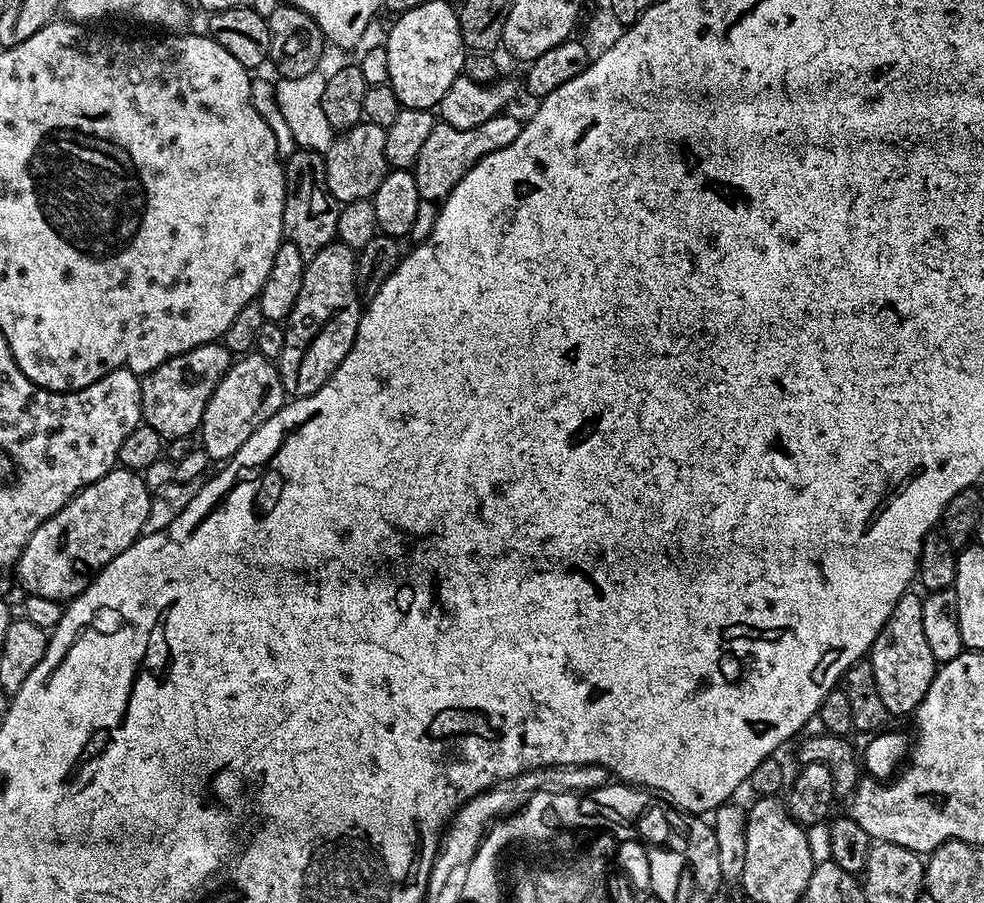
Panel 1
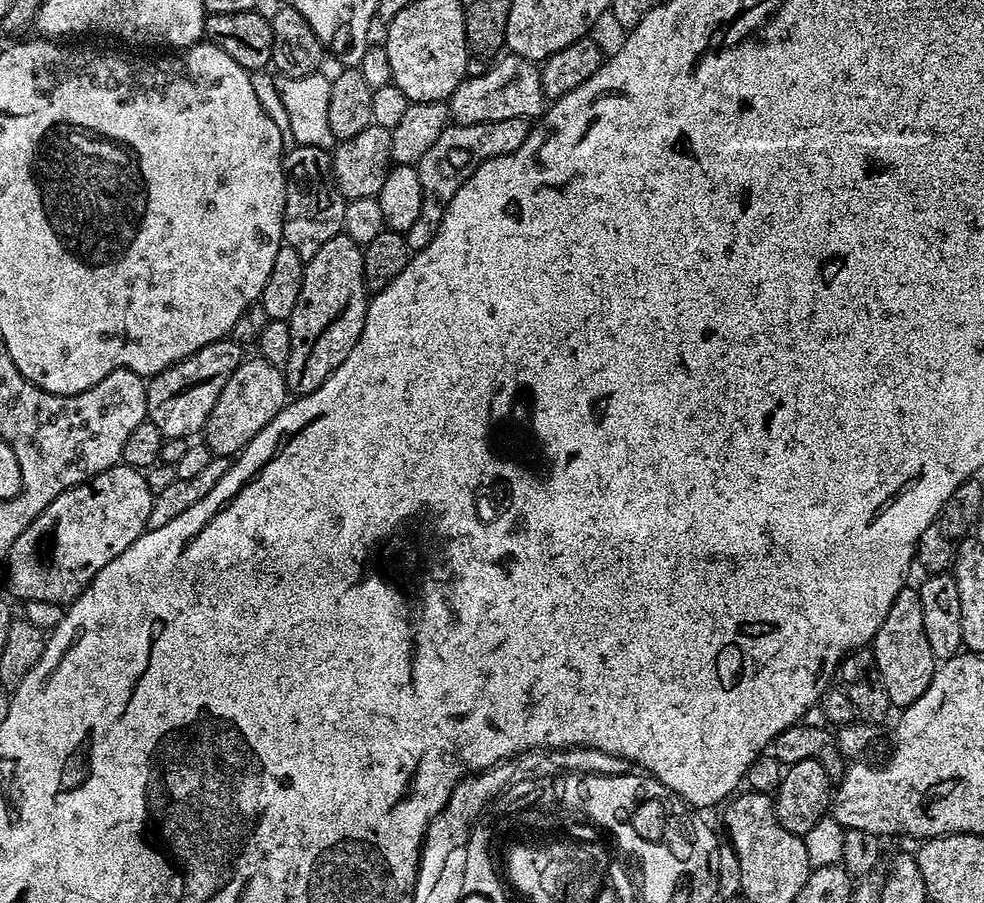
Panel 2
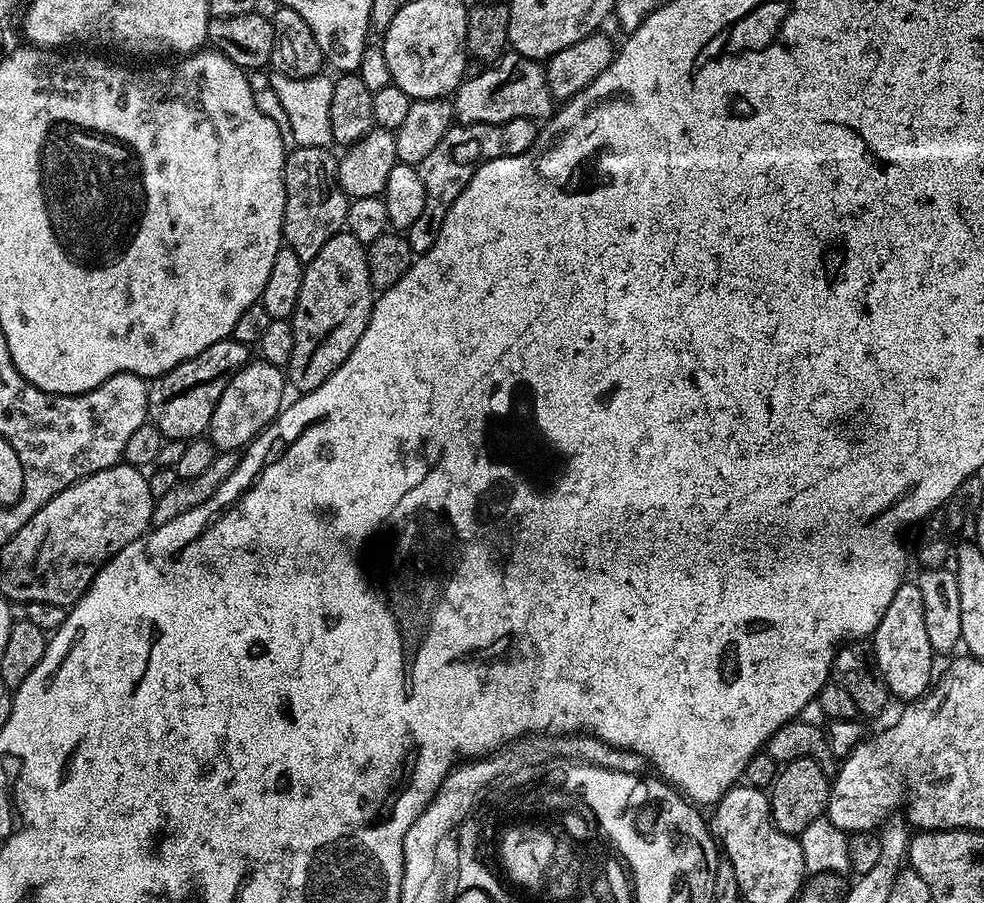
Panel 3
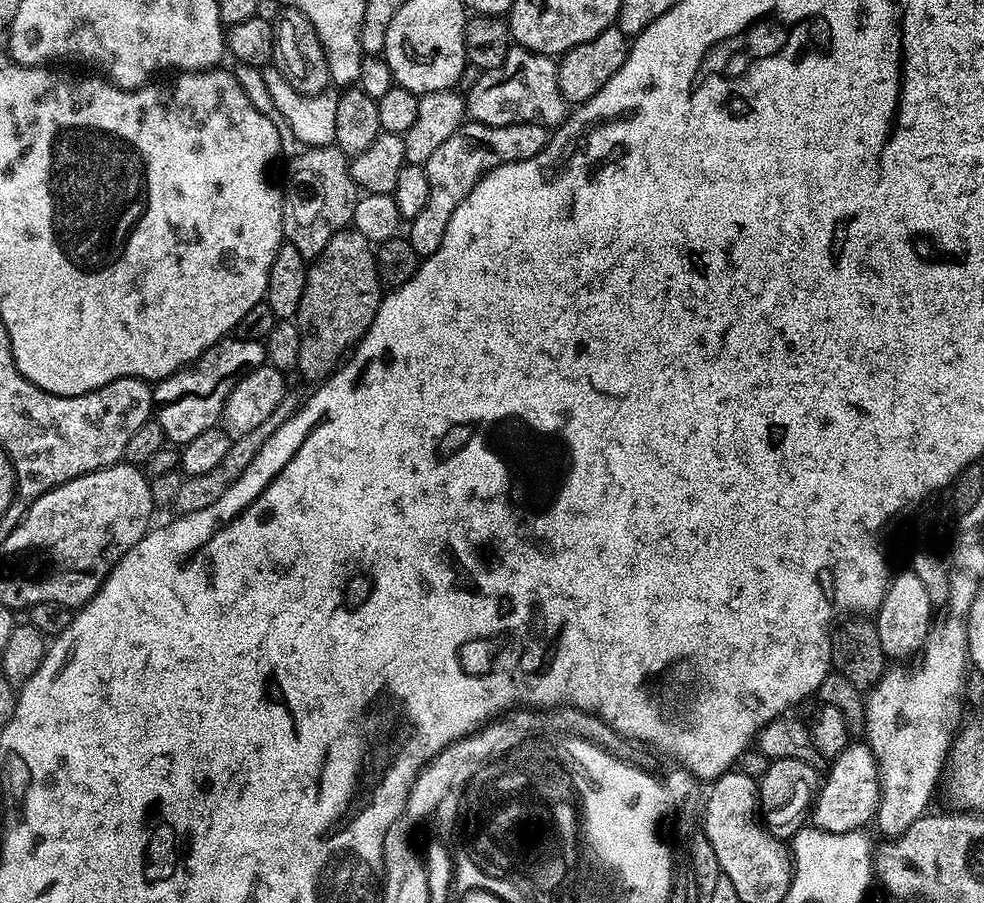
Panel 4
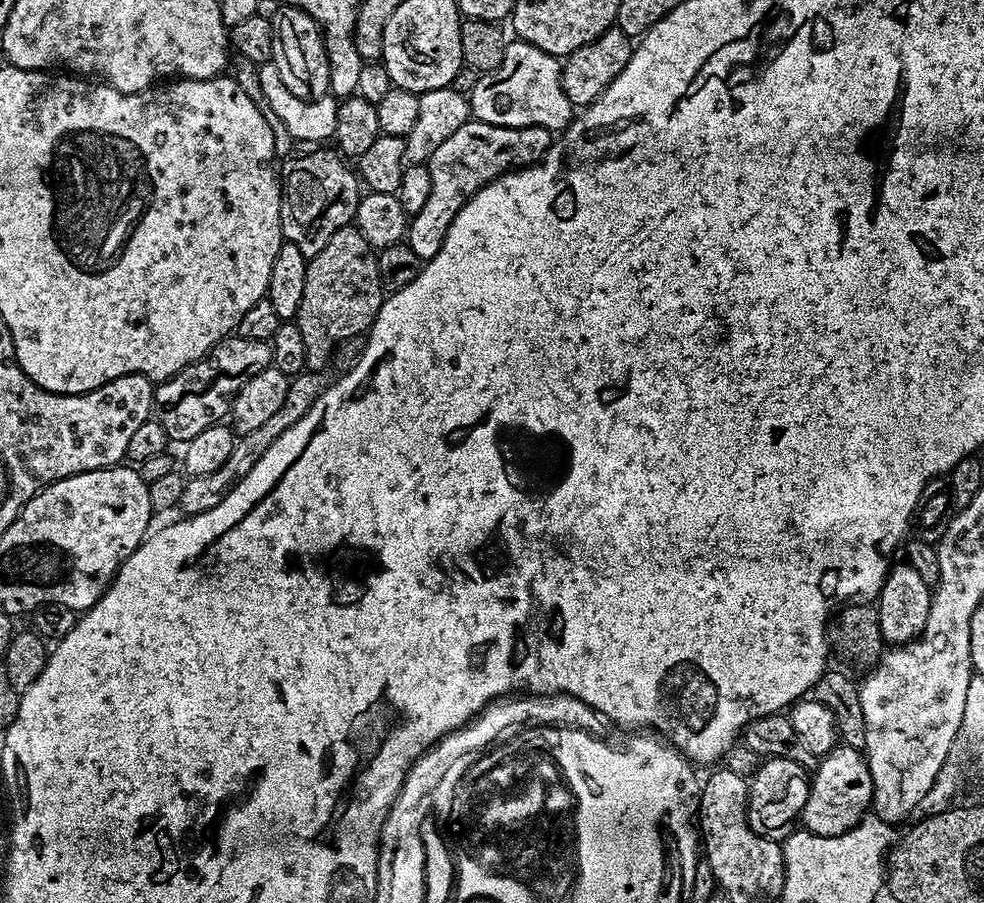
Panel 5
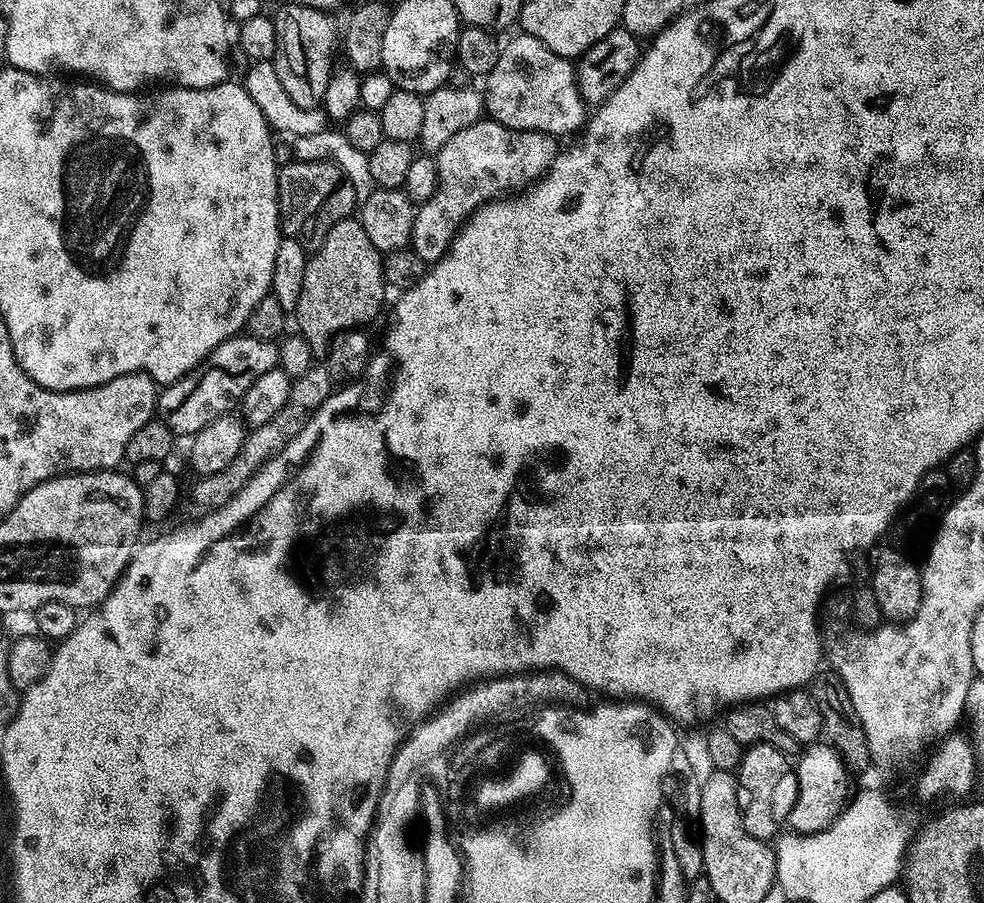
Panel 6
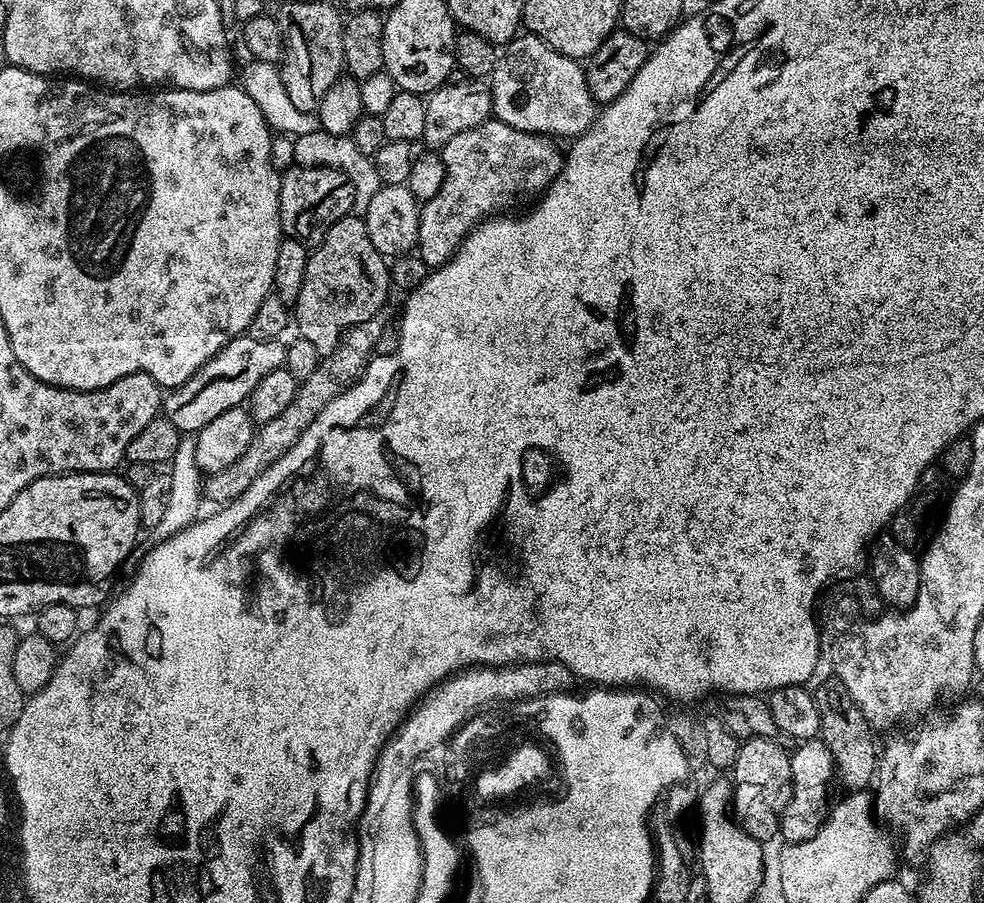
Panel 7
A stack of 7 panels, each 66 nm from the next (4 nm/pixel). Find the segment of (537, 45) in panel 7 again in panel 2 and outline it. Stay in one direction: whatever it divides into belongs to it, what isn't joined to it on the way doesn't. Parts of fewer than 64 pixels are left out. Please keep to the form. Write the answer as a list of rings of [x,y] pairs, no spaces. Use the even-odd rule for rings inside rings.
[[[511,54],[501,55],[496,62],[493,68],[488,68],[477,76],[469,75],[461,80],[448,97],[446,103],[451,119],[455,123],[481,124],[519,116],[536,118],[545,111],[546,97],[542,90],[539,67],[531,60]]]

